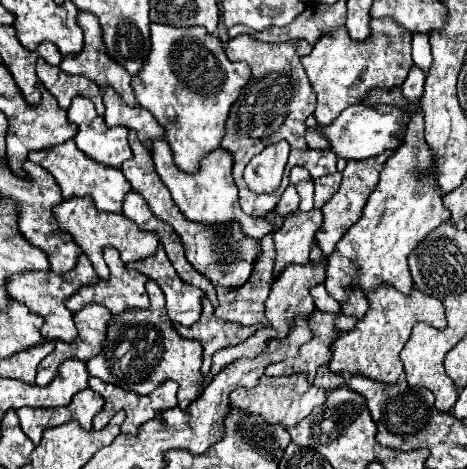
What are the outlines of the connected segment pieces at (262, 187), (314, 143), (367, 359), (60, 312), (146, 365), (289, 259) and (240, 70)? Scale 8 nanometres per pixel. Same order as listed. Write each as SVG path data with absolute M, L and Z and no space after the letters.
M281 140L277 144L267 146L261 154L257 154L245 168L243 180L248 188L257 193L275 191L282 180L283 168L289 156L289 142Z
M307 128L305 138L306 138L307 145L309 147L316 148L316 149L329 147L328 140L320 132L319 129Z
M379 288L379 292L375 292L375 296L367 296L367 300L369 300L367 316L357 322L355 330L335 340L329 370L343 376L365 376L375 382L395 384L403 374L399 352L409 340L413 326L425 322L439 330L445 328L443 304L419 290L413 290L411 296L403 296L395 288Z
M85 254L79 256L75 270L59 276L55 272L25 272L25 274L15 274L7 280L7 288L13 300L19 300L21 304L25 304L31 312L39 314L45 318L43 324L43 336L51 338L51 340L63 340L63 342L75 342L77 340L77 328L73 324L73 314L67 310L65 300L71 298L79 288L89 286L89 284L97 284L99 276L93 268L93 264L87 260Z
M149 280L147 284L147 294L151 300L151 308L131 310L123 312L123 316L113 316L107 328L105 348L99 356L87 362L87 372L101 378L103 382L115 384L141 396L147 396L163 382L173 380L179 384L179 408L187 412L189 404L201 394L205 382L201 374L203 346L197 340L187 340L175 332L171 320L167 320L165 296L153 280Z
M313 208L309 212L295 210L287 214L279 232L275 232L275 276L287 264L305 264L309 260L311 246L315 244L315 234L323 224L323 212Z
M151 24L151 52L143 72L139 72L131 84L137 102L165 128L175 164L183 172L195 174L201 160L219 148L225 136L229 110L249 78L249 64L231 62L225 56L223 42L205 28L171 28Z

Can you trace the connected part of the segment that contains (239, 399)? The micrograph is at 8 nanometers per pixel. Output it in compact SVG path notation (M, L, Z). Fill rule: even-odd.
M261 376L255 388L231 392L229 406L239 412L257 414L267 424L281 424L283 428L291 428L297 426L315 406L323 406L323 400L325 400L325 392L313 384L307 384L305 376L281 376L281 378Z

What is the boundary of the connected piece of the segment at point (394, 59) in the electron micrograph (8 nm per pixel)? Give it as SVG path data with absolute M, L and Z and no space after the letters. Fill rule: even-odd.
M373 18L371 34L363 42L353 40L345 26L339 26L331 34L323 36L323 40L317 40L311 54L301 58L307 78L317 92L317 122L321 126L329 126L347 106L363 104L367 94L377 88L401 88L409 70L413 68L411 47L412 34L391 18Z

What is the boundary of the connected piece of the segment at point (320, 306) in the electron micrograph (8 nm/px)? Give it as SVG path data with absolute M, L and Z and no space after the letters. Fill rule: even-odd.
M323 286L311 288L311 294L313 294L313 298L315 298L317 310L321 310L321 312L341 312L339 302L337 302L337 300L331 300L331 298L327 296L327 290L325 290Z

